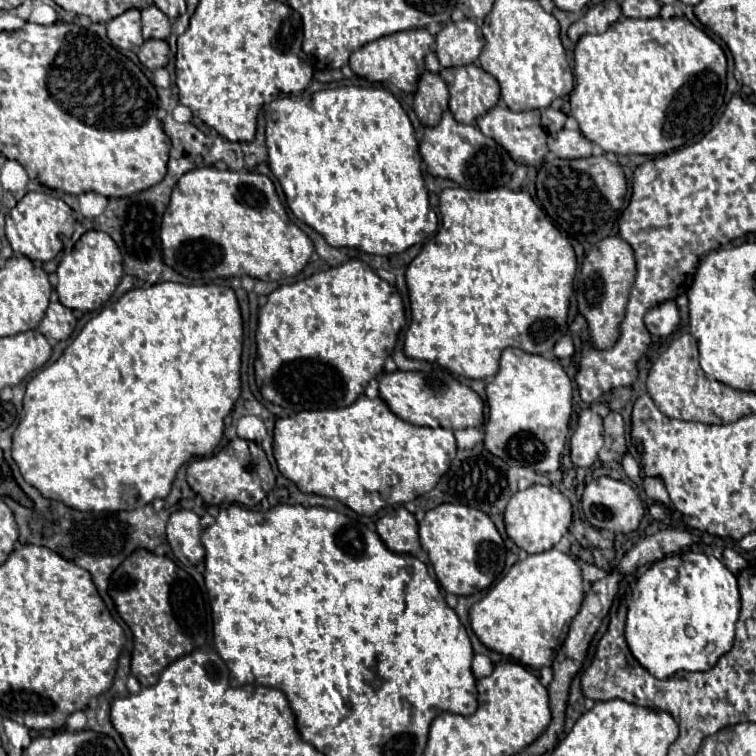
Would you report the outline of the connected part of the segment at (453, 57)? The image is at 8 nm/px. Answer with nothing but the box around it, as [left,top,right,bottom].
[437,18,485,68]

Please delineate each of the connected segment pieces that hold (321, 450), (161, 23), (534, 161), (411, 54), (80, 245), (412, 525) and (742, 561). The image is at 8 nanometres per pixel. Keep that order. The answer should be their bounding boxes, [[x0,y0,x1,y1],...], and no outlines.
[[273,394,455,516],[141,6,171,40],[477,104,549,166],[349,28,435,92],[57,230,123,312],[377,508,419,554],[723,548,748,574]]

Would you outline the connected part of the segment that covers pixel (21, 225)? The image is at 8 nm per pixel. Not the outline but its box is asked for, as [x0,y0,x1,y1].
[5,192,73,262]

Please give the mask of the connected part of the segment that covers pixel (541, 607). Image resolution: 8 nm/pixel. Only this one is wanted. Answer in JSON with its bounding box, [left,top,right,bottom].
[469,548,583,668]

